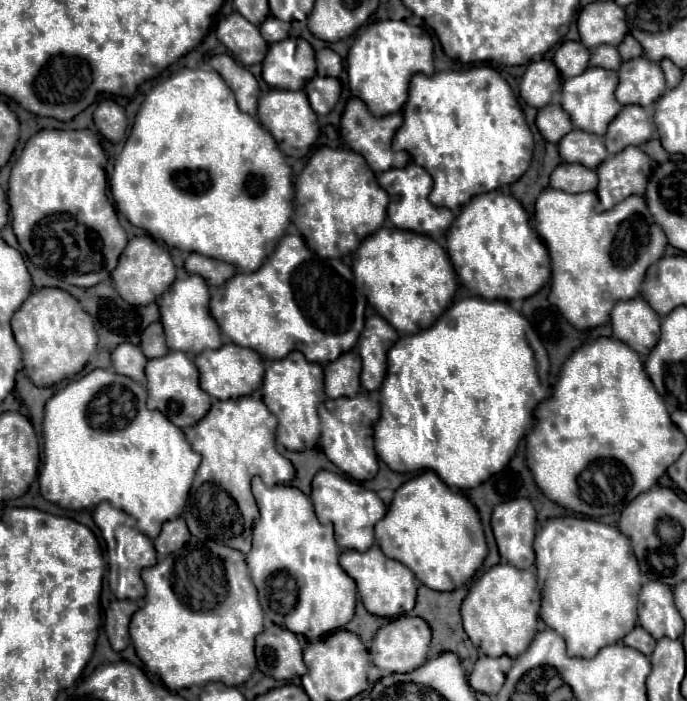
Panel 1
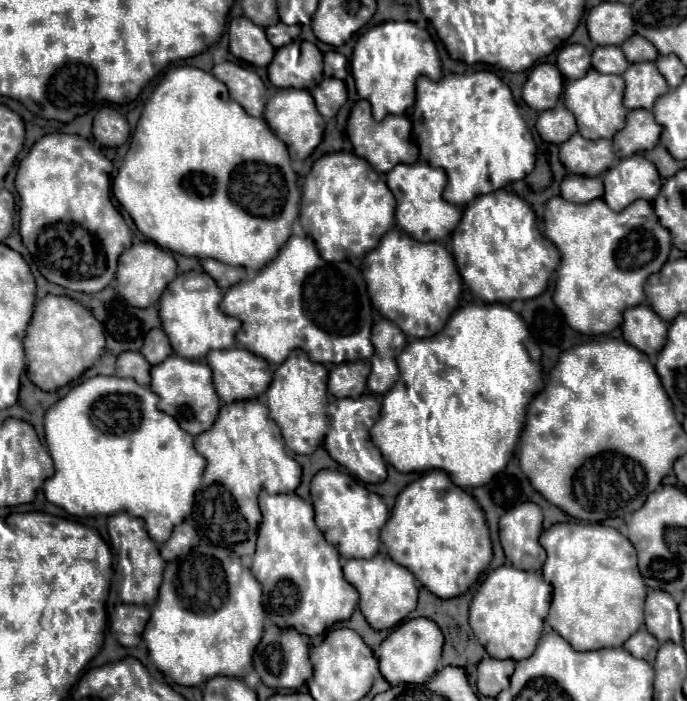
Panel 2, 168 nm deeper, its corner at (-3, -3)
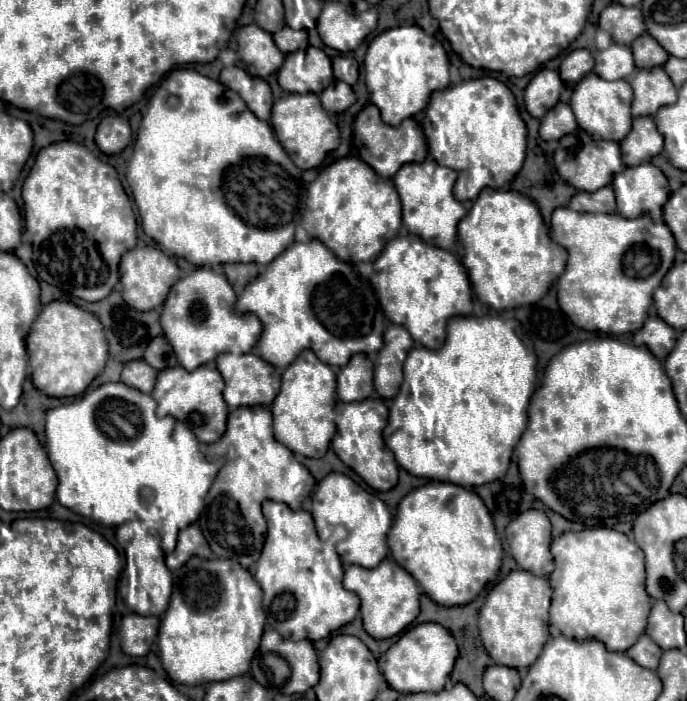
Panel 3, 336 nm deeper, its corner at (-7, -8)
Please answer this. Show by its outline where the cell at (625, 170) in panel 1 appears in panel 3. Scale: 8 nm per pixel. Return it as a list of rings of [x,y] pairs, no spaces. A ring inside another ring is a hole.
[[[646,162],[634,168],[626,168],[624,172],[616,174],[612,188],[616,194],[618,214],[622,214],[624,218],[638,218],[640,214],[648,214],[652,220],[658,220],[658,222],[662,220],[662,206],[666,204],[670,196],[670,188],[668,188],[668,180],[662,174],[662,170],[656,168],[654,164]]]

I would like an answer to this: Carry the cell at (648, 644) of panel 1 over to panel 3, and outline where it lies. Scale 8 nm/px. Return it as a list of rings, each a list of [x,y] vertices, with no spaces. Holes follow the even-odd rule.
[[[642,634],[638,638],[638,642],[626,652],[636,664],[644,666],[644,668],[650,668],[650,670],[656,670],[658,664],[660,664],[660,656],[662,656],[662,650],[660,646],[656,646],[652,642],[652,638],[648,638],[648,634]]]

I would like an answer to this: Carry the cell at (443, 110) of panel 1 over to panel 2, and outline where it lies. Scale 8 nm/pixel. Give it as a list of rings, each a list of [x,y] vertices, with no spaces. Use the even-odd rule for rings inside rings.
[[[474,71],[474,73],[470,73],[470,75],[450,75],[450,77],[446,75],[446,77],[442,77],[440,81],[430,81],[430,79],[426,79],[426,77],[420,77],[420,79],[416,81],[416,105],[414,105],[414,113],[412,113],[412,141],[418,145],[420,157],[422,157],[426,163],[430,163],[432,167],[440,167],[440,169],[446,171],[446,175],[448,175],[448,185],[446,185],[446,189],[444,189],[444,199],[446,199],[448,203],[452,203],[452,205],[466,205],[466,203],[470,203],[472,199],[476,199],[478,195],[488,195],[488,193],[492,193],[492,191],[496,191],[496,189],[502,189],[502,187],[508,185],[508,183],[514,183],[514,181],[524,179],[524,177],[530,175],[532,169],[534,169],[534,155],[536,155],[534,137],[532,137],[532,133],[528,131],[528,125],[526,125],[526,121],[522,119],[520,111],[516,109],[516,103],[514,103],[514,99],[512,99],[510,87],[508,87],[496,73],[492,73],[492,71]]]

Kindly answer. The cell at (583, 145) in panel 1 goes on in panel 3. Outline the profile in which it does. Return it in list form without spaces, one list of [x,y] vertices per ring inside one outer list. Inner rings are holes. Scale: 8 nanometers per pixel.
[[[580,128],[574,130],[572,134],[566,134],[564,138],[560,138],[558,148],[552,156],[552,162],[554,162],[558,176],[566,184],[570,184],[570,186],[574,186],[576,190],[582,190],[582,192],[596,192],[604,186],[608,186],[612,182],[612,178],[626,168],[622,164],[622,158],[620,158],[618,142],[594,140],[590,134],[586,134]]]

